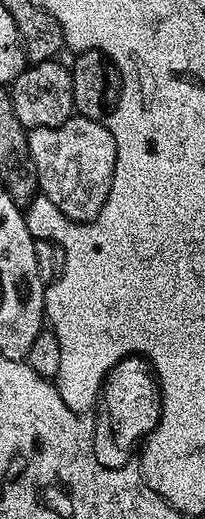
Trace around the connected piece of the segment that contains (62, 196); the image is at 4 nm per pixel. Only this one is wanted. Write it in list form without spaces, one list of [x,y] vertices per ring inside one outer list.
[[[75,114],[61,126],[30,129],[27,141],[29,154],[33,154],[33,166],[37,166],[37,182],[41,195],[49,198],[49,202],[53,202],[53,206],[57,206],[57,210],[61,210],[61,214],[65,214],[71,220],[95,220],[101,206],[105,206],[105,198],[109,198],[117,158],[117,146],[106,123]]]

